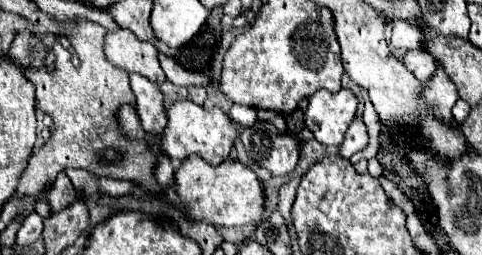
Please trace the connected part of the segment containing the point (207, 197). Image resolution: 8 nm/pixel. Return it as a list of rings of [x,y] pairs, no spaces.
[[[190,155],[174,173],[174,189],[190,221],[206,221],[214,227],[242,227],[256,223],[264,213],[264,193],[254,171],[240,161],[226,159],[220,165],[208,165],[200,155]]]

